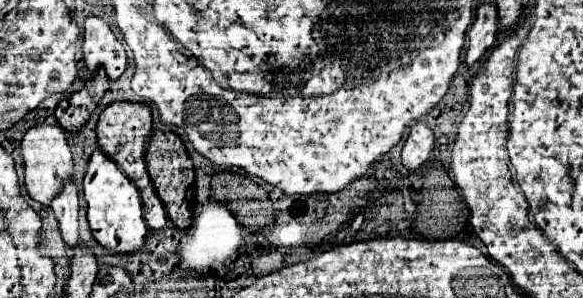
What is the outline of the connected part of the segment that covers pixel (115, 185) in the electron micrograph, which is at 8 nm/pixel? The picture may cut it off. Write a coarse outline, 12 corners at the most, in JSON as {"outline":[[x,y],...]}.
{"outline":[[97,148],[83,192],[93,236],[111,254],[143,246],[137,186]]}

